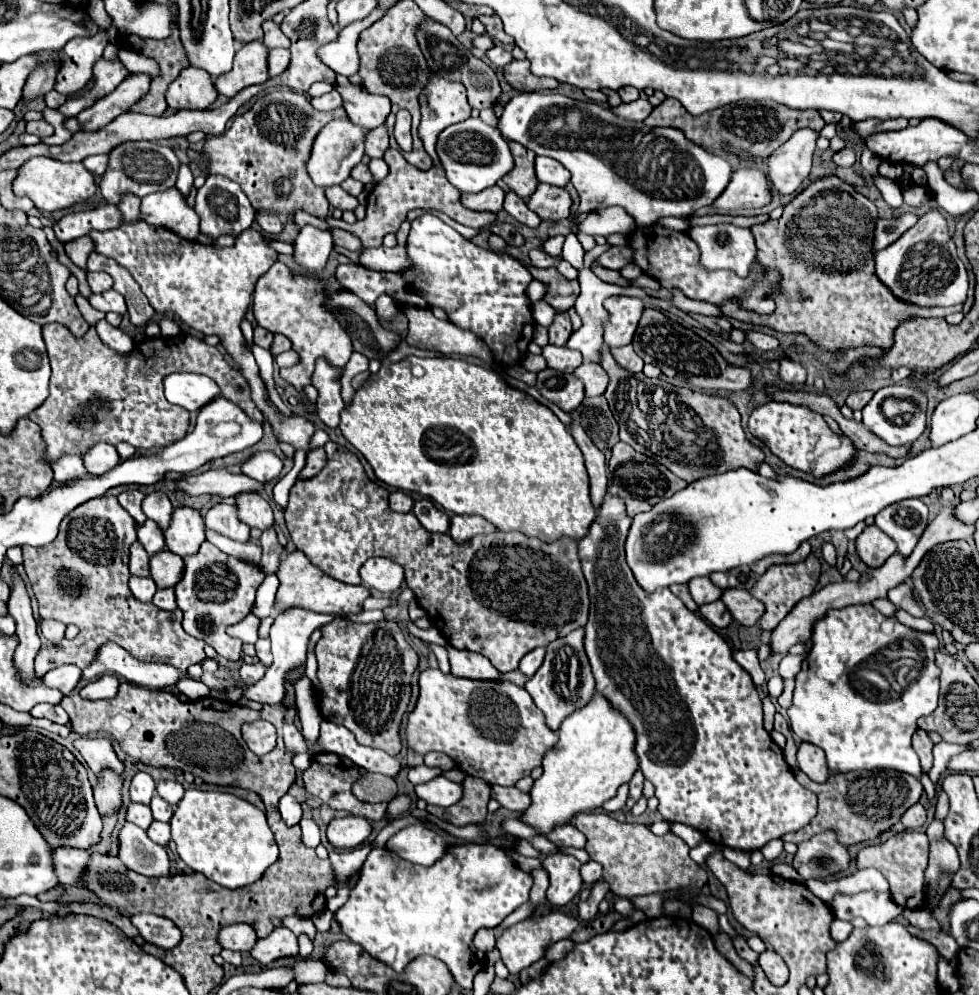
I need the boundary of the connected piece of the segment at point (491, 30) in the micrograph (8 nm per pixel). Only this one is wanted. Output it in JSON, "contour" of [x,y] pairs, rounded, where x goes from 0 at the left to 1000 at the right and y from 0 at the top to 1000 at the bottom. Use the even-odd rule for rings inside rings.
{"contour":[[[504,15],[504,17],[489,17],[491,19],[491,23],[495,25],[495,29],[497,29],[497,35],[499,37],[504,37],[504,39],[508,39],[508,41],[512,41],[512,43],[524,43],[524,39],[514,31],[514,23],[512,23],[512,19],[508,17],[508,15]]]}

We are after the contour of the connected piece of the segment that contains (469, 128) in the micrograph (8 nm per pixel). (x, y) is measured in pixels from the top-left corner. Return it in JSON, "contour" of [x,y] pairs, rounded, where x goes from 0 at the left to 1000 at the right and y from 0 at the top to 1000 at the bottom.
{"contour":[[[479,118],[471,124],[457,128],[448,136],[446,156],[450,160],[457,180],[473,194],[489,194],[506,186],[524,168],[524,156],[508,128],[493,124],[489,118]]]}

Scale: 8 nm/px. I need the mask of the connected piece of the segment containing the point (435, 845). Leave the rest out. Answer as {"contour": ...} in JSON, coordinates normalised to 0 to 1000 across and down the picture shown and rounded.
{"contour":[[[432,827],[416,829],[395,845],[395,853],[408,861],[438,871],[457,857],[459,847]]]}

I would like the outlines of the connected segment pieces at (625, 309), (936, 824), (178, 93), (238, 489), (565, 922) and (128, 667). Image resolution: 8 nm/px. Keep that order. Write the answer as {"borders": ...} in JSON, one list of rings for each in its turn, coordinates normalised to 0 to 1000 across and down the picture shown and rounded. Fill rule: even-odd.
{"borders":[[[[628,296],[618,301],[616,309],[622,315],[622,321],[616,325],[618,347],[622,349],[642,347],[657,315],[657,303],[651,298]]],[[[953,823],[947,831],[947,839],[951,843],[951,859],[949,859],[949,871],[945,875],[947,885],[947,916],[955,902],[957,883],[963,875],[969,875],[971,879],[980,873],[980,859],[978,853],[963,841],[963,827],[959,823]]],[[[189,67],[183,77],[171,89],[171,106],[175,110],[211,110],[220,99],[222,91],[216,75],[207,69]]],[[[213,471],[187,481],[183,489],[193,497],[213,495],[224,499],[240,499],[248,493],[267,493],[271,485],[265,485],[246,475],[238,475],[234,471]]],[[[563,916],[563,920],[551,920],[551,924],[536,924],[532,928],[526,928],[518,934],[514,934],[508,940],[508,954],[512,958],[514,968],[518,970],[520,978],[530,978],[534,974],[538,974],[540,970],[544,970],[546,966],[551,966],[559,952],[567,946],[579,944],[589,932],[589,924],[583,920],[577,920],[573,916]]],[[[109,646],[103,650],[101,660],[85,674],[85,682],[93,684],[103,678],[122,678],[132,686],[146,688],[152,692],[171,692],[179,690],[183,682],[199,682],[191,674],[183,674],[171,666],[146,666],[130,658],[128,652],[124,652],[117,646]]]]}

